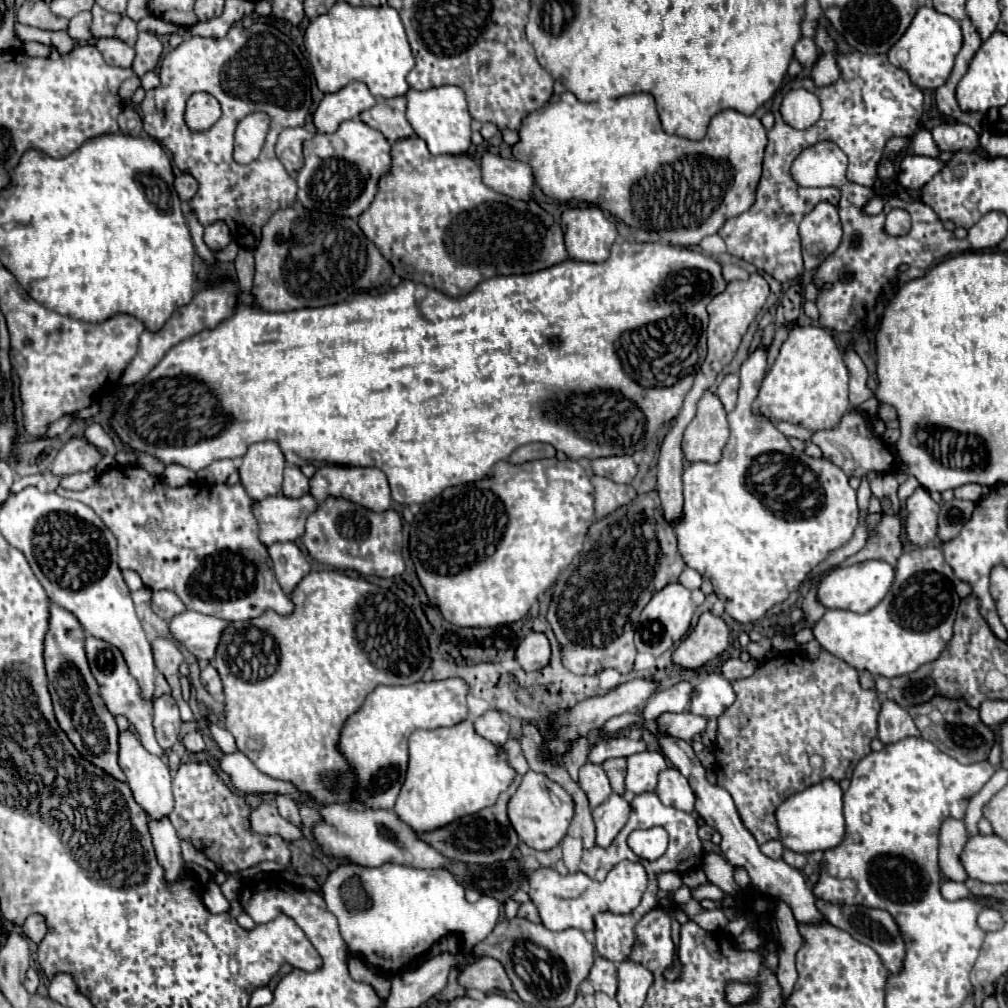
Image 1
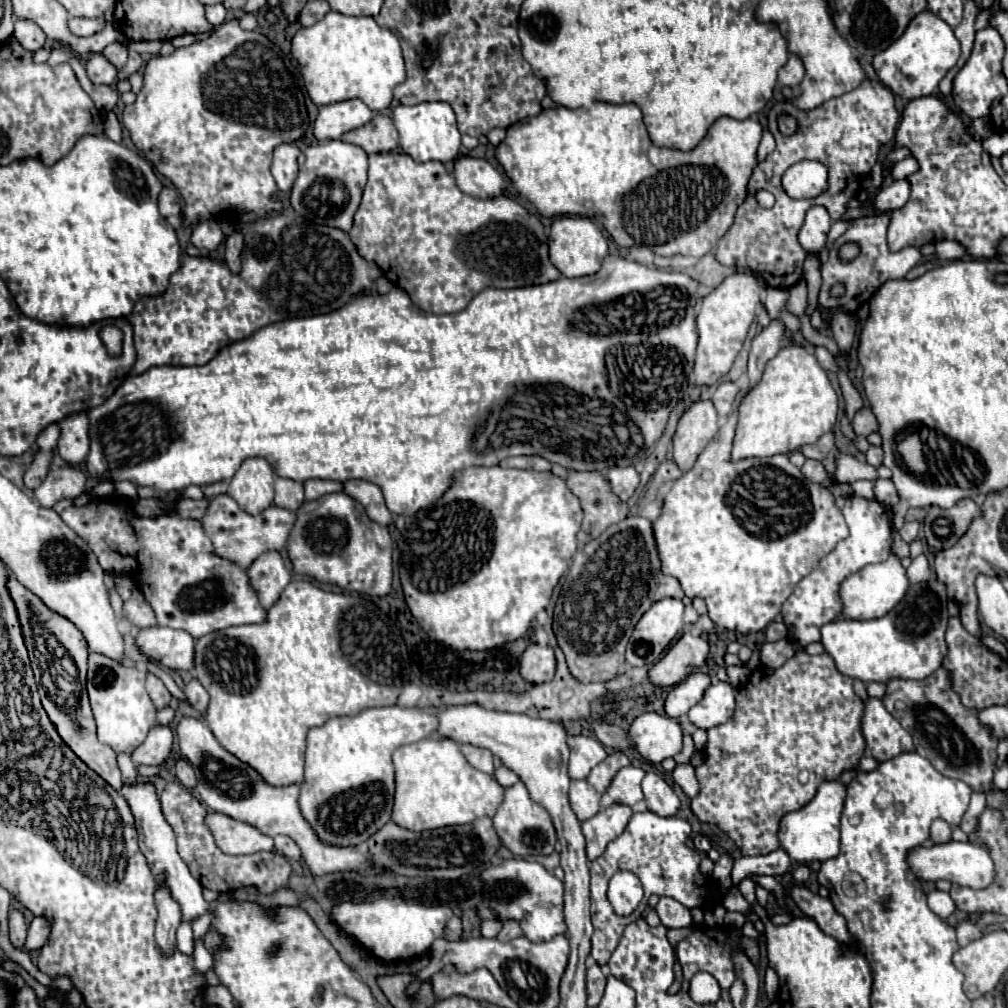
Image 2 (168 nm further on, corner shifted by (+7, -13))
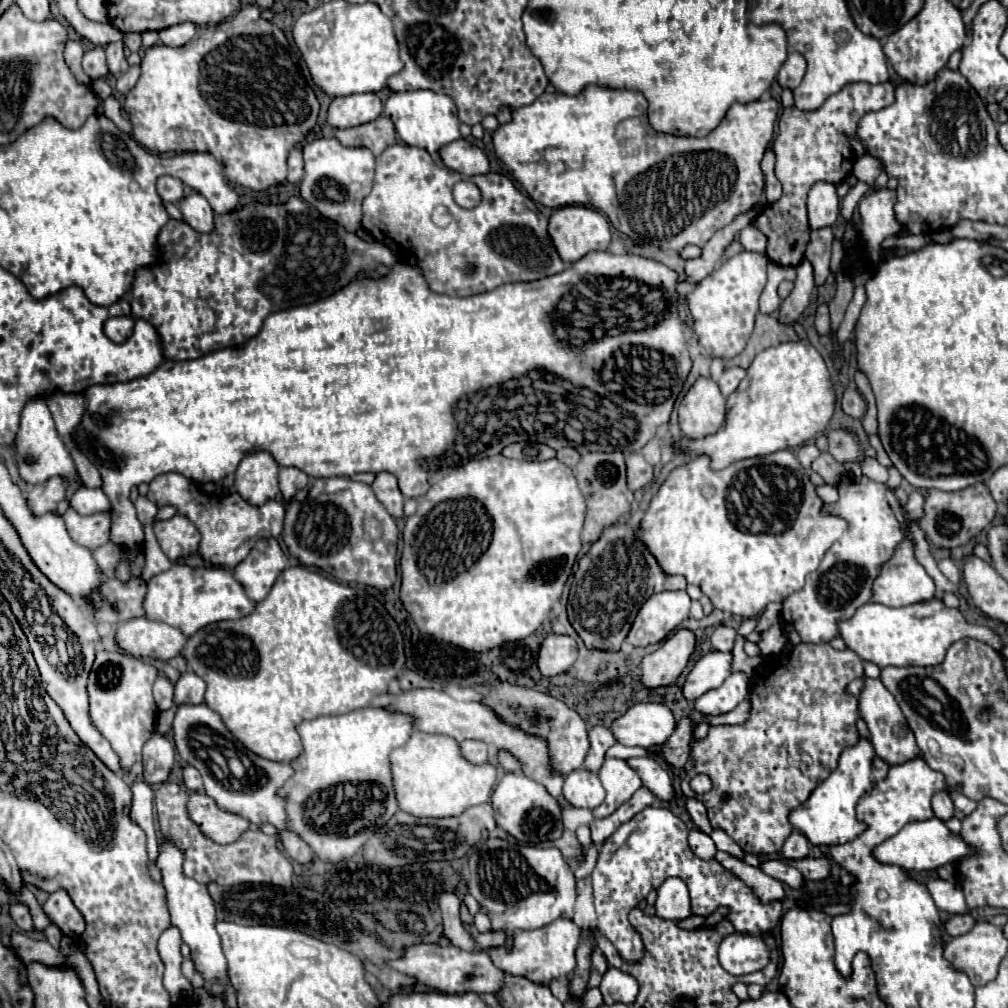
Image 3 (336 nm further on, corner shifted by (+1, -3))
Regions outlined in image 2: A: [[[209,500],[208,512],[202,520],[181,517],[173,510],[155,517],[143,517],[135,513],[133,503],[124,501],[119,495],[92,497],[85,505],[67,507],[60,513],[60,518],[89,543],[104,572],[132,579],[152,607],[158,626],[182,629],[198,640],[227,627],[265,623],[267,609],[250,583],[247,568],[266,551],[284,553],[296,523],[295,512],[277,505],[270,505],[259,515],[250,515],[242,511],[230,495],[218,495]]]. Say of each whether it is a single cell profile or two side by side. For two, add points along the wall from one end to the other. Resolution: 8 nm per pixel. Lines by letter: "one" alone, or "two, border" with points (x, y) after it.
A: two, border (201, 520), (201, 525), (213, 544), (213, 548), (219, 554), (232, 559), (246, 568)

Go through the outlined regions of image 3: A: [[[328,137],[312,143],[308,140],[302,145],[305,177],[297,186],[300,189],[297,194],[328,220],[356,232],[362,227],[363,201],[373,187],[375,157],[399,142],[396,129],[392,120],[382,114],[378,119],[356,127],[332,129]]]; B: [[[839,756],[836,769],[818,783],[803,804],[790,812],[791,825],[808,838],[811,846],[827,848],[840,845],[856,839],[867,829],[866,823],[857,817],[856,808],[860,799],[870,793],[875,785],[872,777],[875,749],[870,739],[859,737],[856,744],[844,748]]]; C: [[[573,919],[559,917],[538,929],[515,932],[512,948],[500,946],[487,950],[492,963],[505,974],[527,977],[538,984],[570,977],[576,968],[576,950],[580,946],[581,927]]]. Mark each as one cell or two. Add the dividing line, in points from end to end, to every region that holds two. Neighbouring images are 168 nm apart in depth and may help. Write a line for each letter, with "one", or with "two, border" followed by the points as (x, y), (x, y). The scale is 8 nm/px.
A: two, border (331, 135), (346, 146), (363, 146), (375, 156)
B: one
C: one

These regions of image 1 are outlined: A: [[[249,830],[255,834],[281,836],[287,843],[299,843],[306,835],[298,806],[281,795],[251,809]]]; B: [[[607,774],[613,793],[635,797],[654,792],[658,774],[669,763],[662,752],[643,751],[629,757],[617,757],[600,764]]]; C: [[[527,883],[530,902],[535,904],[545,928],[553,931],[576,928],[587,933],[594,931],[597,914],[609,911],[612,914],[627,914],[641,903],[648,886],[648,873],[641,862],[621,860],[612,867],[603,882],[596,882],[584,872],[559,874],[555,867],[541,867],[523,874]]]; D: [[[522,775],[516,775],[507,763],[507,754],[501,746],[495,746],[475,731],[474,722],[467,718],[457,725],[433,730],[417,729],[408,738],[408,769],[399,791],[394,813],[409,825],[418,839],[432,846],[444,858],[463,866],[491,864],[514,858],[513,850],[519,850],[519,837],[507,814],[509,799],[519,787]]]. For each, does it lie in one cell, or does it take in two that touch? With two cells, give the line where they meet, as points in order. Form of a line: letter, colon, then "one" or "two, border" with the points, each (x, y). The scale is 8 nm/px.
A: two, border (273, 800), (278, 812), (285, 819), (302, 828)
B: two, border (627, 757), (623, 783), (626, 795)
C: one
D: two, border (516, 775), (508, 788), (491, 805), (474, 813), (468, 813), (440, 827), (416, 832)

